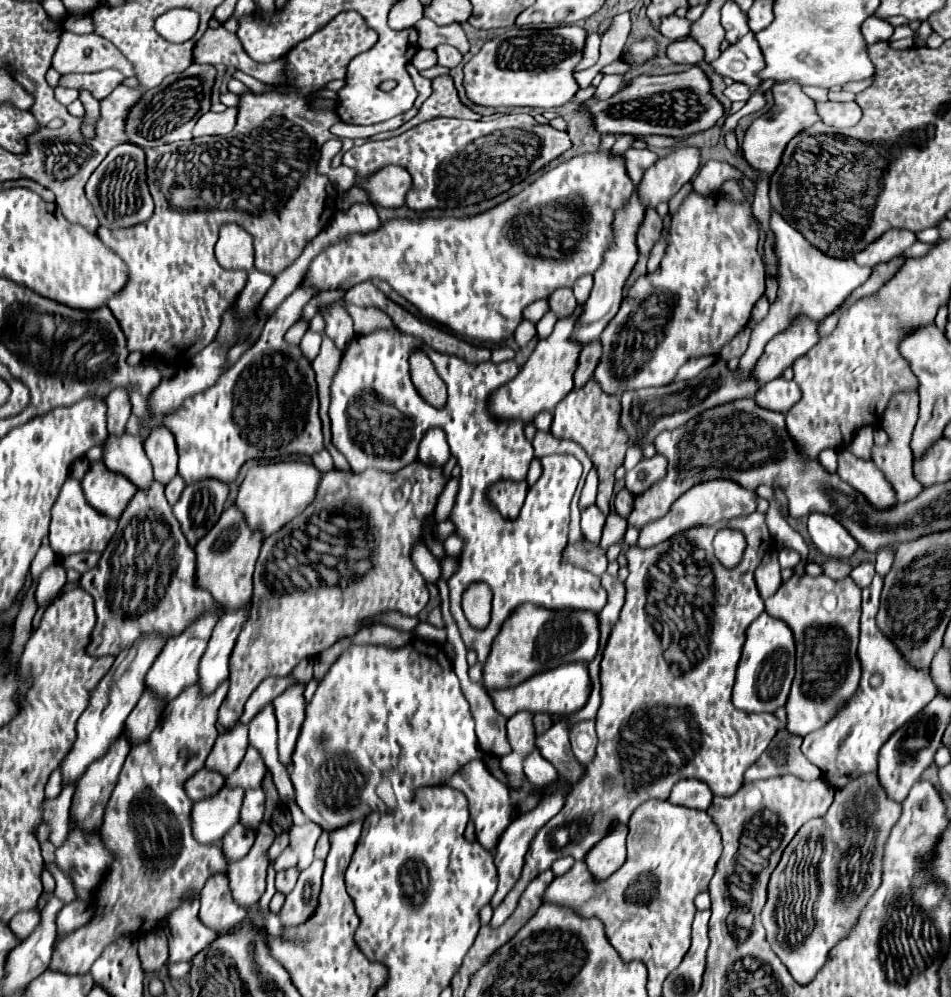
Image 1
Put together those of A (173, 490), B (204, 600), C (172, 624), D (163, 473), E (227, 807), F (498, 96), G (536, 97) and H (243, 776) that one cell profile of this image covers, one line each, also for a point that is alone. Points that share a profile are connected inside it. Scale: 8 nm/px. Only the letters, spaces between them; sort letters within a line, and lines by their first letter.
A
B C
D
E
F G
H

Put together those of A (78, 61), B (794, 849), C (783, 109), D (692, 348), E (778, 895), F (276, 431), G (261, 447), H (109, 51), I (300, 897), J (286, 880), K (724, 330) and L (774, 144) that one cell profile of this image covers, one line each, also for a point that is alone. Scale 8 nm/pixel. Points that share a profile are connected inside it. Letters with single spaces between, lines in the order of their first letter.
A H
B E
C L
D K
F G
I
J

